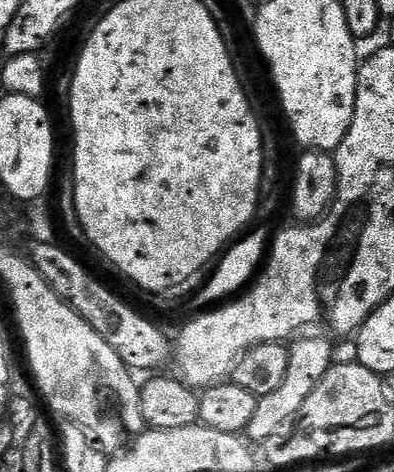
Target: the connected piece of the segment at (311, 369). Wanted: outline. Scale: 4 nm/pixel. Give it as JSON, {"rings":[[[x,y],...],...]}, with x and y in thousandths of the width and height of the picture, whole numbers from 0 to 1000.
{"rings":[[[825,712],[827,716],[772,714],[746,720],[734,731],[728,794],[721,797],[708,828],[688,828],[688,837],[668,837],[652,845],[647,881],[637,886],[627,911],[627,926],[635,936],[668,939],[678,930],[688,930],[688,922],[698,922],[698,913],[708,913],[708,905],[718,905],[739,888],[749,888],[759,862],[769,862],[769,854],[779,854],[779,837],[789,837],[789,828],[799,828],[799,820],[815,809],[820,794],[830,794],[830,786],[848,773],[848,725],[832,712]]]}

